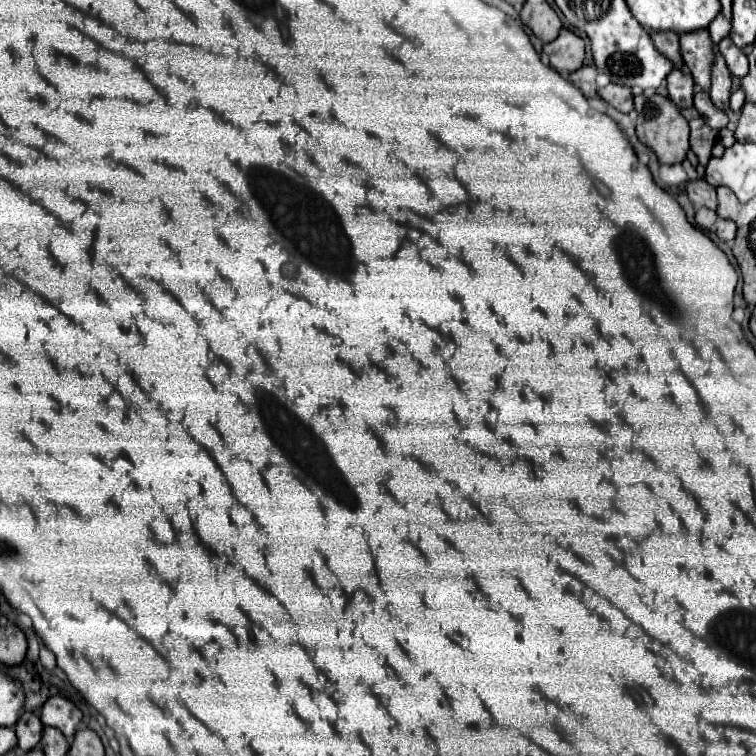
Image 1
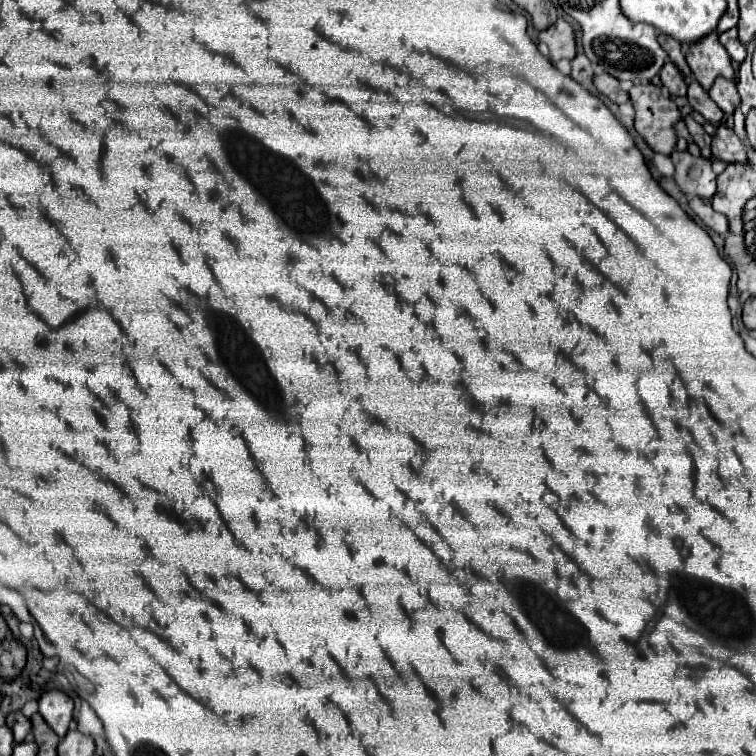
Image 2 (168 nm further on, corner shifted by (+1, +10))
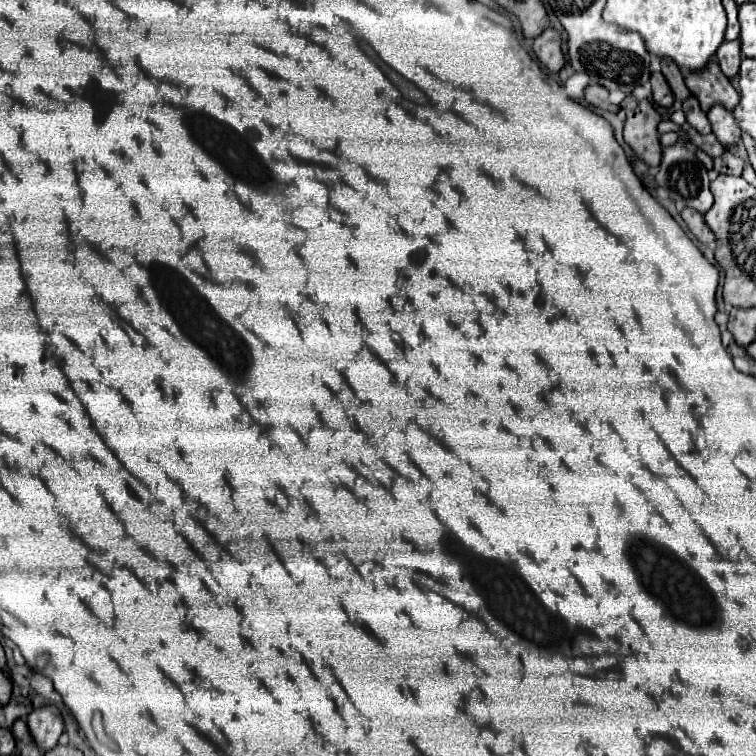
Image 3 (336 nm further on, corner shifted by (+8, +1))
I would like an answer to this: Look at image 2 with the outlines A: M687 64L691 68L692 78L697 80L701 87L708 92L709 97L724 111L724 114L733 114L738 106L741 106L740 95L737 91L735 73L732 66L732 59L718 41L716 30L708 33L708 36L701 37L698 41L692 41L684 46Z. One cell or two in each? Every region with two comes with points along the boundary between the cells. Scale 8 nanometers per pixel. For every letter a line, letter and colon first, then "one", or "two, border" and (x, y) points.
A: two, border (734, 80), (719, 75), (712, 82), (708, 91)

